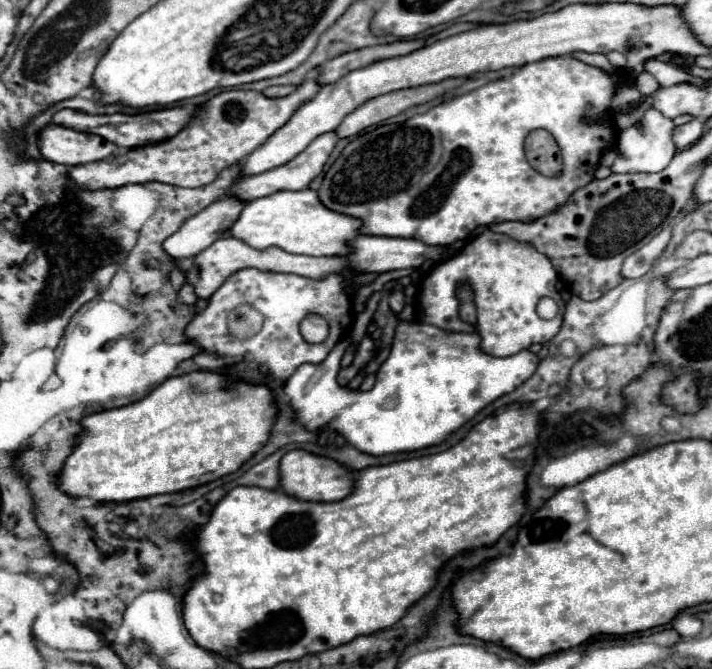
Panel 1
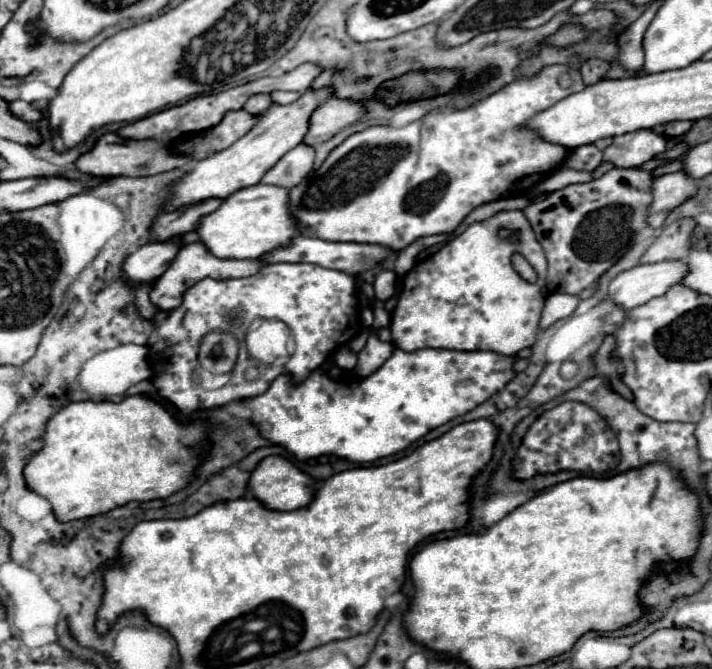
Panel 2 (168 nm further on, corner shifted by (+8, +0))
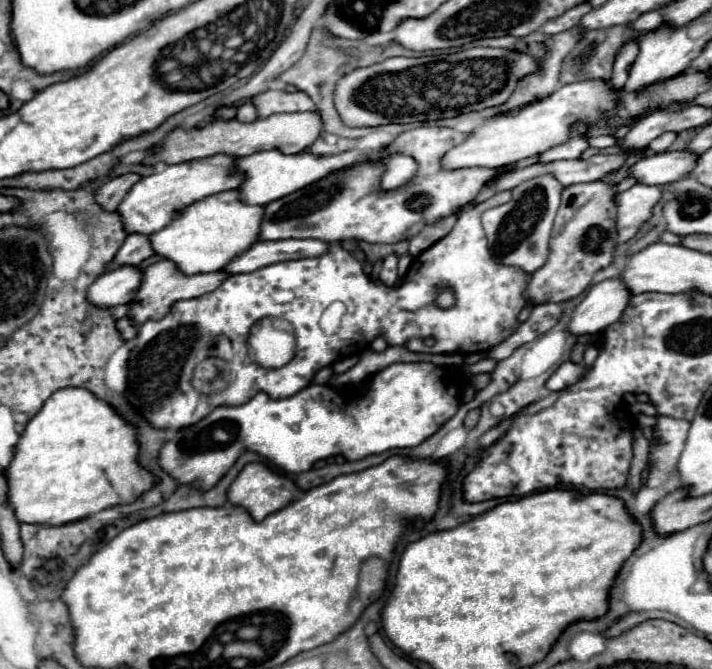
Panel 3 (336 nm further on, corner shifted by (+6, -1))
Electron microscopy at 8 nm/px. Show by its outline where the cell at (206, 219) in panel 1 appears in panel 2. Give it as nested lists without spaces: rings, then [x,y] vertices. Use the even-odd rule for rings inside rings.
[[[171,237],[169,241],[149,241],[147,245],[139,247],[123,265],[125,277],[135,285],[159,279],[161,273],[165,273],[165,269],[171,265],[173,257],[177,257],[181,249],[179,239],[181,237]]]

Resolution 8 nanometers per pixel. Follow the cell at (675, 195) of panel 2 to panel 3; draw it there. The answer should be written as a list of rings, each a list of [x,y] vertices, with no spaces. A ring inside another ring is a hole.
[[[639,184],[615,196],[617,242],[627,242],[637,234],[639,226],[651,218],[651,210],[659,202],[659,198],[661,198],[659,186],[639,186]]]

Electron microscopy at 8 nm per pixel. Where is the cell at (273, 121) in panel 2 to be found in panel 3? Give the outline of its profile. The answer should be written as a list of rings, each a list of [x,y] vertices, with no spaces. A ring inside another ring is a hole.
[[[215,154],[215,158],[167,164],[161,172],[155,172],[139,180],[117,206],[123,230],[127,234],[153,234],[155,230],[167,226],[167,218],[171,218],[171,210],[175,210],[175,206],[187,206],[187,202],[199,202],[199,198],[207,198],[207,194],[235,190],[239,182],[235,182],[235,178],[227,174],[227,162],[231,162],[231,158],[233,156]]]

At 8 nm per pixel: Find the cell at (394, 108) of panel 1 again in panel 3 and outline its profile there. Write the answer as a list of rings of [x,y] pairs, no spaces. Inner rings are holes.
[[[299,112],[299,114],[273,114],[271,118],[257,118],[255,122],[243,124],[235,120],[219,120],[211,122],[203,130],[195,130],[195,126],[179,126],[175,128],[159,146],[163,146],[163,154],[159,158],[151,158],[151,152],[145,158],[145,164],[165,162],[179,164],[187,160],[207,158],[215,154],[227,156],[243,156],[253,154],[255,150],[271,150],[271,146],[279,146],[279,150],[287,150],[287,154],[295,154],[295,150],[307,150],[323,130],[323,122],[319,122],[319,114],[315,112]]]

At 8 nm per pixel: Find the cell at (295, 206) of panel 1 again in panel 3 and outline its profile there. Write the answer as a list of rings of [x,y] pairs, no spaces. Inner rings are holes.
[[[219,192],[193,202],[177,210],[171,222],[149,236],[149,244],[155,256],[171,260],[181,274],[193,276],[203,272],[217,272],[227,258],[235,258],[239,250],[255,244],[255,230],[259,230],[259,210],[261,206],[243,206],[235,202],[235,192]]]

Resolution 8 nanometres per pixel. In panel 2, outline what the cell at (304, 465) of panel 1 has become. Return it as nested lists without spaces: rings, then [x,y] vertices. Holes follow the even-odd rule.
[[[279,455],[265,457],[251,473],[247,485],[247,495],[265,501],[269,509],[301,509],[301,505],[309,505],[309,501],[313,501],[315,493],[317,493],[317,481],[299,467],[295,467],[289,459],[283,459]]]

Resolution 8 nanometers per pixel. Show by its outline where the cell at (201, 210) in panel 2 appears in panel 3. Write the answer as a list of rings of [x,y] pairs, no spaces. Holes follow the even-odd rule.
[[[129,234],[105,270],[111,272],[121,266],[137,266],[139,262],[143,262],[143,258],[149,258],[149,256],[151,256],[151,250],[147,250],[147,236]]]

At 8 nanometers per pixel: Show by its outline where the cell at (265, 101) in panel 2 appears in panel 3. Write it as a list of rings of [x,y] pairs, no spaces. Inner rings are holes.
[[[247,102],[247,106],[239,106],[239,110],[237,110],[235,118],[237,118],[239,122],[253,122],[253,120],[257,120],[255,106],[253,106],[251,102]]]

